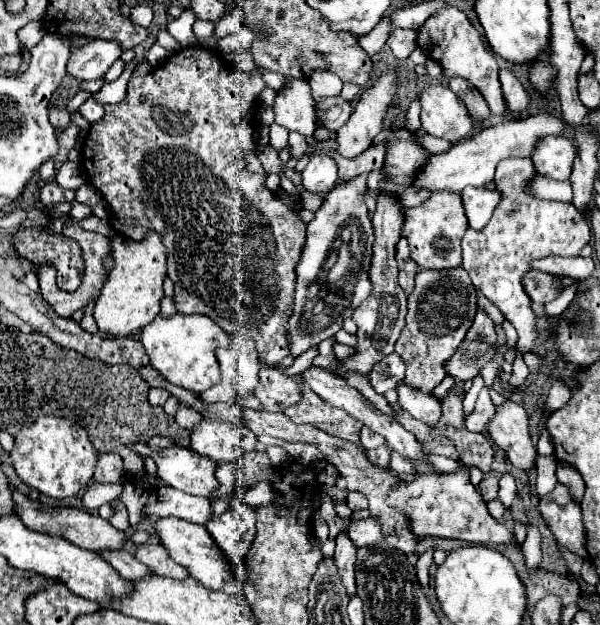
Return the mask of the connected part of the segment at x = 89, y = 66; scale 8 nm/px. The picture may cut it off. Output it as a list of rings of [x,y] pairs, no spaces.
[[[98,40],[82,50],[72,50],[68,74],[80,80],[102,78],[104,72],[122,56],[122,46],[114,40]]]

